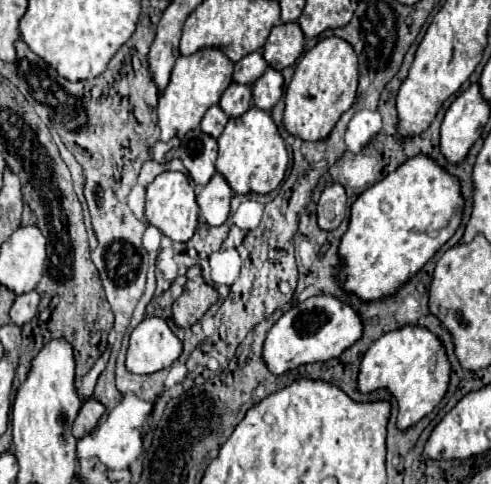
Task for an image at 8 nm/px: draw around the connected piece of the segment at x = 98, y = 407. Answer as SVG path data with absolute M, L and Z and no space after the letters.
M95 398L85 400L75 422L73 422L73 436L83 438L83 436L91 434L103 414L105 414L105 406L101 402L97 402Z

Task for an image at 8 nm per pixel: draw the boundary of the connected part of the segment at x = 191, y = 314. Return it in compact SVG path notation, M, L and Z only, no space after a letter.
M191 266L185 276L187 284L183 288L183 294L173 302L173 322L179 328L193 326L219 298L215 288L205 284L205 280L201 278L199 266Z

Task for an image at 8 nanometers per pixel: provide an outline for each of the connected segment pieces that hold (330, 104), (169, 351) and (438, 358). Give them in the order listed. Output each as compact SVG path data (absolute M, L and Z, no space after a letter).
M337 36L319 40L309 52L305 52L299 58L291 84L285 92L285 114L283 114L285 130L307 142L327 138L337 118L341 118L341 114L347 112L355 102L357 78L359 78L357 56L351 44Z
M145 318L131 332L127 350L127 370L131 374L153 374L169 368L181 354L181 342L165 320Z
M403 326L399 330L383 334L373 346L365 352L361 360L361 374L357 378L357 390L367 394L371 390L385 388L399 404L397 428L407 430L425 418L445 396L449 386L449 360L445 348L425 328Z

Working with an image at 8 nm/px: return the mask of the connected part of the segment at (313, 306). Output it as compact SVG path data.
M311 296L305 302L299 302L291 306L269 330L263 346L263 358L271 374L281 376L287 370L293 370L303 364L313 362L327 362L331 358L337 358L343 350L353 346L361 338L363 326L357 316L357 312L341 304L333 296Z

